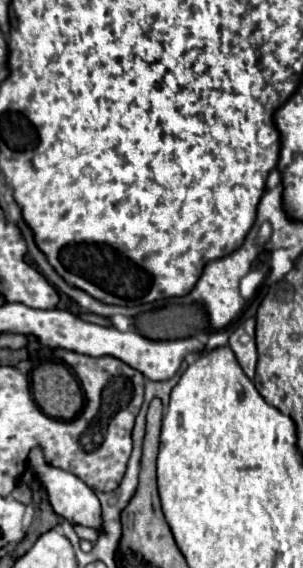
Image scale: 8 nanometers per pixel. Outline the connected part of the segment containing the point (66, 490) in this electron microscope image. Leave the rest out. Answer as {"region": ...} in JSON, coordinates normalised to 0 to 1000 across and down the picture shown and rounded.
{"region":[[[109,789],[102,792],[102,799],[96,799],[96,820],[109,824],[109,831],[116,831],[122,845],[142,852],[142,859],[155,863],[162,884],[168,884],[175,898],[195,908],[208,908],[234,923],[274,923],[274,926],[300,926],[300,930],[327,933],[327,926],[333,926],[333,891],[327,891],[327,880],[320,880],[314,866],[274,845],[261,845],[234,831],[215,831],[201,824],[182,824],[182,820],[155,817],[149,806],[142,806],[135,789]]]}

